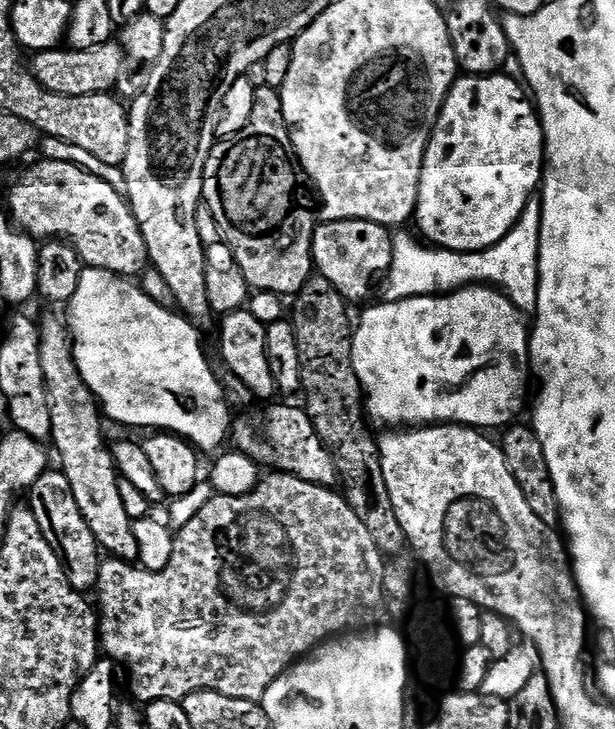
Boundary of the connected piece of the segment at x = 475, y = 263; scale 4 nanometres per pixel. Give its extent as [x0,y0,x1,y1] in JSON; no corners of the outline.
[383,211,540,313]

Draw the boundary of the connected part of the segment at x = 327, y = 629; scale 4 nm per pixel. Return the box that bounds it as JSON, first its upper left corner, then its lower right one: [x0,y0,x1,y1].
[94,471,386,705]

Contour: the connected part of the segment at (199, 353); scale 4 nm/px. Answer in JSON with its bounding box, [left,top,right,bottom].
[66,267,234,454]

